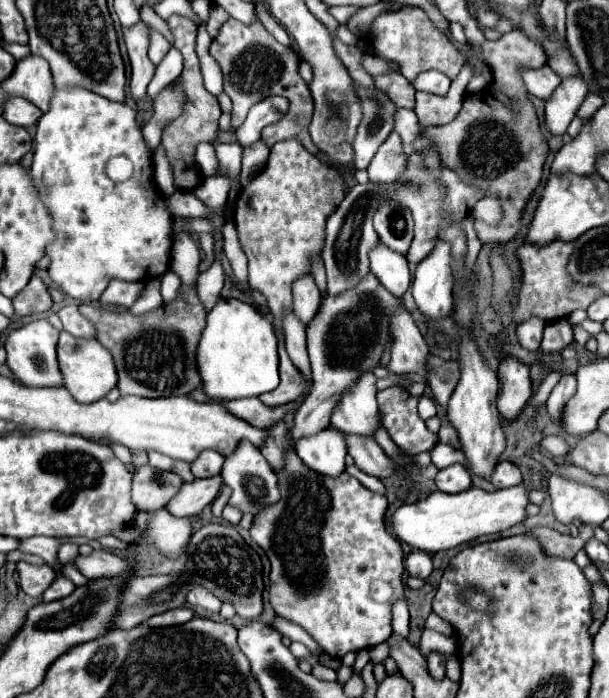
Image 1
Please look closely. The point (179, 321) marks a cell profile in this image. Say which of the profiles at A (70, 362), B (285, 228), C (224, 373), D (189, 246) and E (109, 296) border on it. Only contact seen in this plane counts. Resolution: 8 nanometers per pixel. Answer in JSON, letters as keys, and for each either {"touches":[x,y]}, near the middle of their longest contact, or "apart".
{"A":{"touches":[112,357]},"B":"apart","C":{"touches":[196,350]},"D":{"touches":[188,285]},"E":{"touches":[112,307]}}

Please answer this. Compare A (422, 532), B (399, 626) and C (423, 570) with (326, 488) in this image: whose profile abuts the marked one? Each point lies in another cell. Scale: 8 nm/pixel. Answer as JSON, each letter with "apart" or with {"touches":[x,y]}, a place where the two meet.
{"A":{"touches":[394,536]},"B":{"touches":[391,612]},"C":{"touches":[403,566]}}

